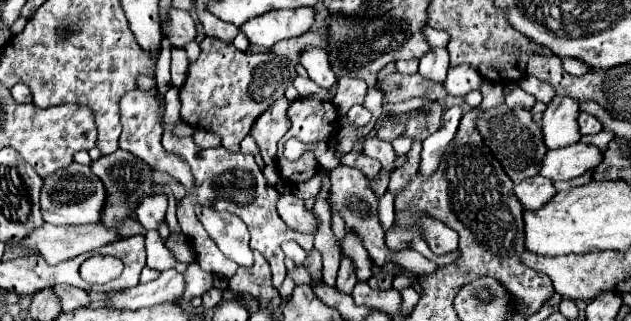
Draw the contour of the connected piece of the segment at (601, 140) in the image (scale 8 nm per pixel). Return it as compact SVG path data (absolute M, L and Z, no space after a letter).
M602 130L602 132L594 134L594 136L582 136L580 140L582 140L582 142L590 140L590 142L594 142L596 146L608 146L608 142L610 142L612 138L614 138L614 134L612 134L612 132L606 132L606 130Z

